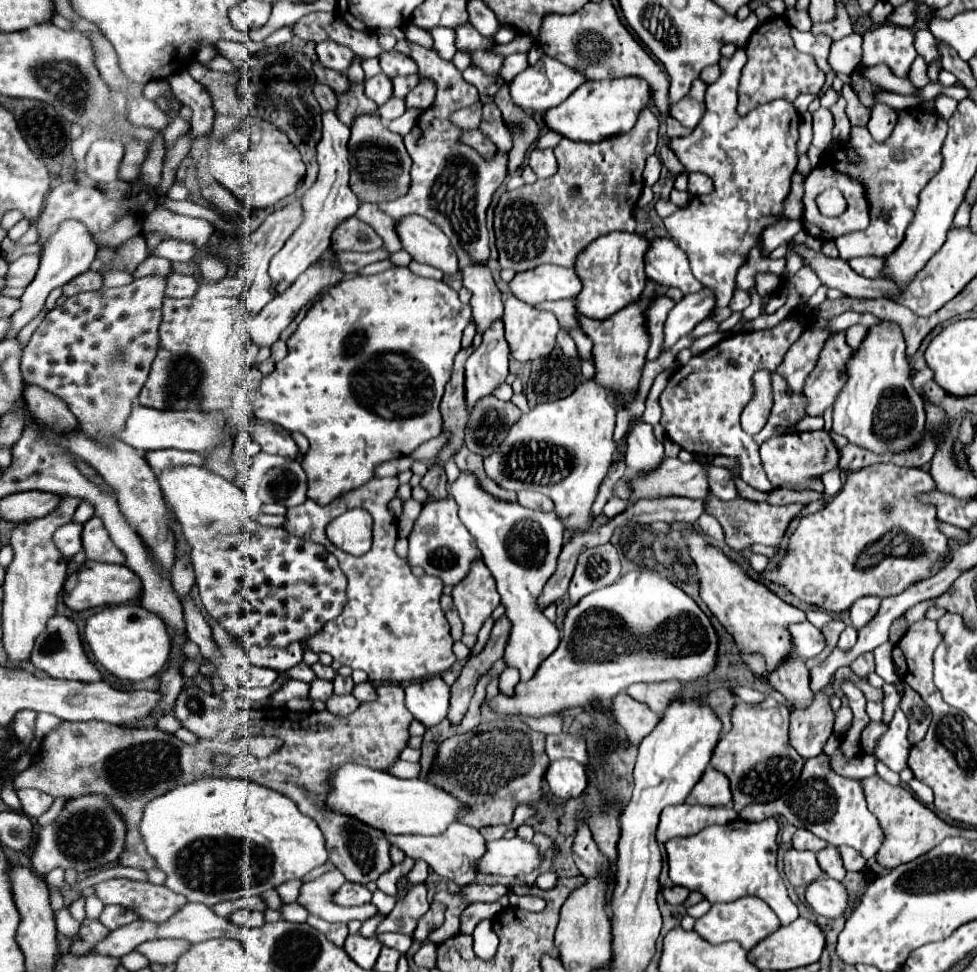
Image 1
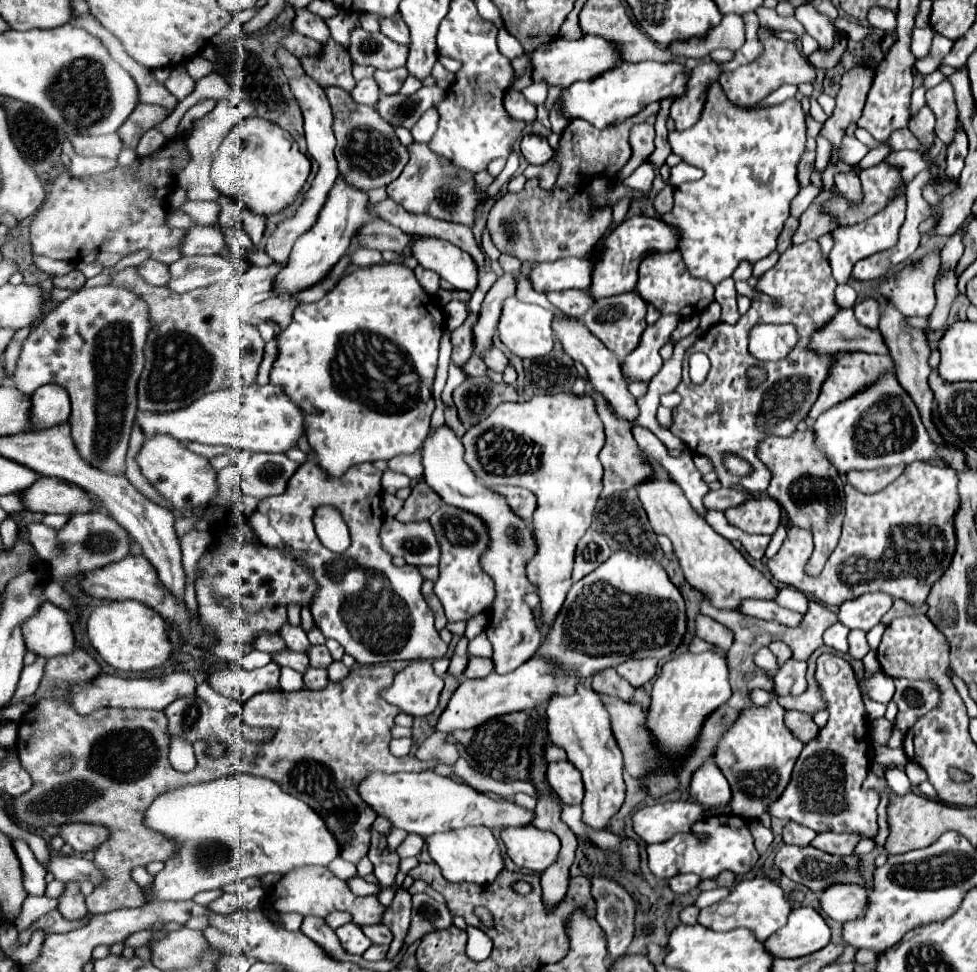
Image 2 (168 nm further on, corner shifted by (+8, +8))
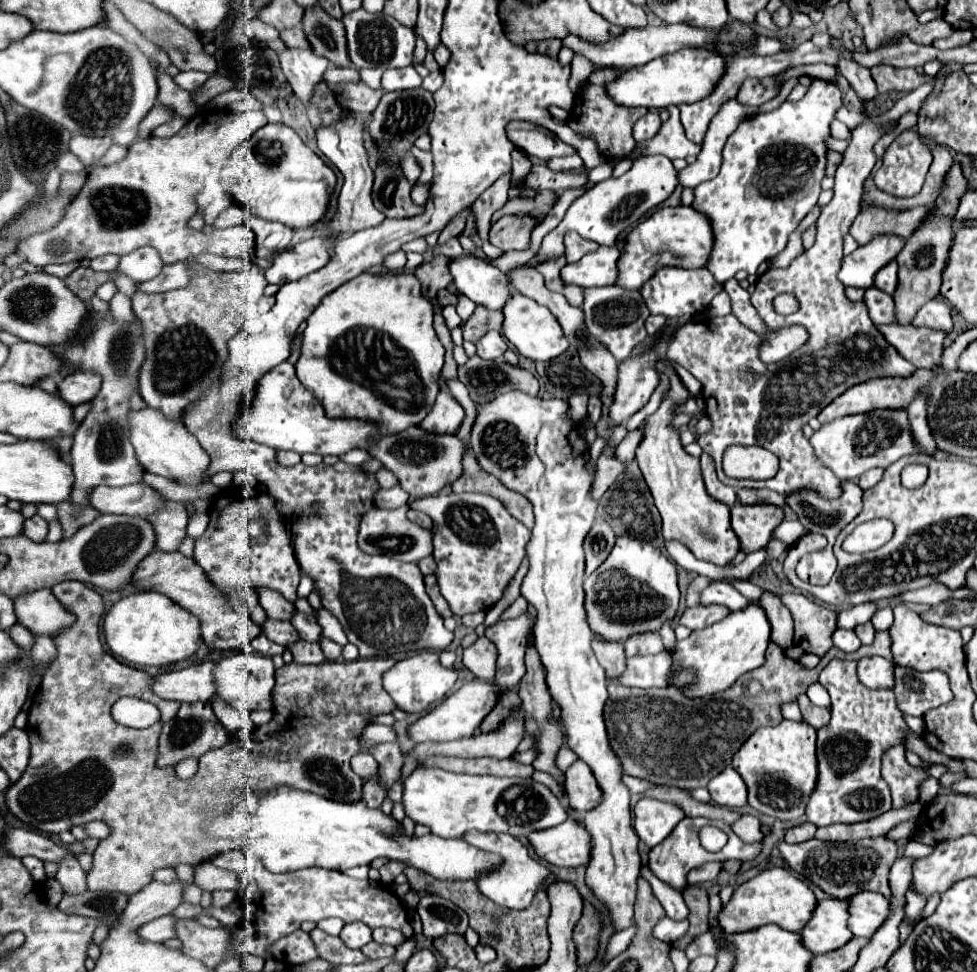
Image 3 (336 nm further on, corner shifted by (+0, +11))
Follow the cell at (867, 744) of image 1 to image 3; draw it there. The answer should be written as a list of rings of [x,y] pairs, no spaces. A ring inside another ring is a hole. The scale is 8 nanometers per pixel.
[[[895,667],[897,705],[907,715],[925,715],[925,711],[939,707],[953,699],[949,677],[941,671],[913,671],[909,667]]]

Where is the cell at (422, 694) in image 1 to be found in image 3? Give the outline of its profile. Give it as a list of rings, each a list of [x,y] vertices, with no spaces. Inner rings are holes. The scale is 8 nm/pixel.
[[[419,651],[399,663],[395,663],[385,675],[383,675],[383,687],[395,701],[397,709],[405,713],[423,713],[429,711],[435,703],[439,703],[455,685],[457,673],[455,669],[447,669],[439,663],[437,651]]]

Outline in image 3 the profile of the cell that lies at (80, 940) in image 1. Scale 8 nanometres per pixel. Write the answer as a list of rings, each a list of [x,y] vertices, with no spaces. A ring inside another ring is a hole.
[[[69,857],[69,859],[61,859],[61,863],[57,863],[57,875],[55,879],[59,881],[59,885],[63,887],[65,893],[69,895],[77,895],[87,891],[87,879],[85,879],[85,871],[81,869],[77,857]]]

